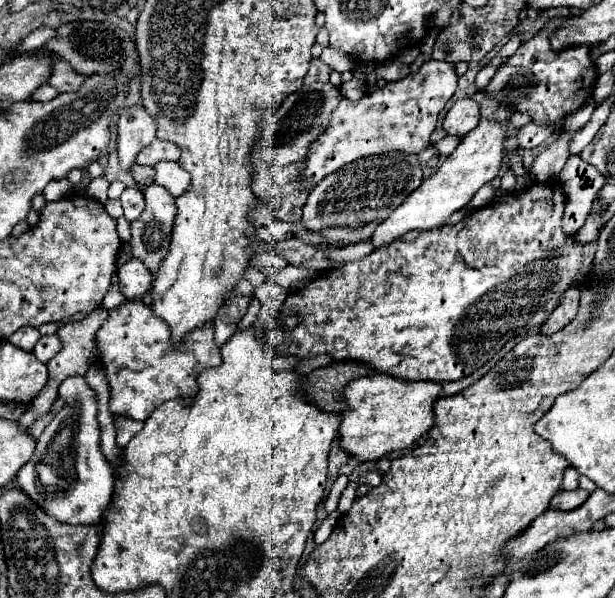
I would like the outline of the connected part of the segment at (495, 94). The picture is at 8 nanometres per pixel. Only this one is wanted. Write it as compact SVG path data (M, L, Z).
M564 16L550 18L530 40L522 42L520 48L496 68L488 86L480 92L486 98L496 100L502 108L530 114L532 122L540 126L560 124L574 116L592 98L592 90L598 80L598 68L590 56L590 46L586 44L566 46L558 52L552 48L550 38L566 22L568 18Z

